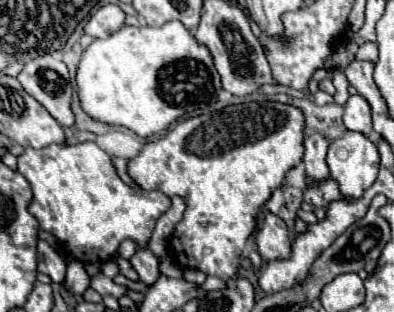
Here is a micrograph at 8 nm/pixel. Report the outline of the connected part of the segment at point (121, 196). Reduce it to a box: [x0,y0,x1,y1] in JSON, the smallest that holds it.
[18,141,170,263]

